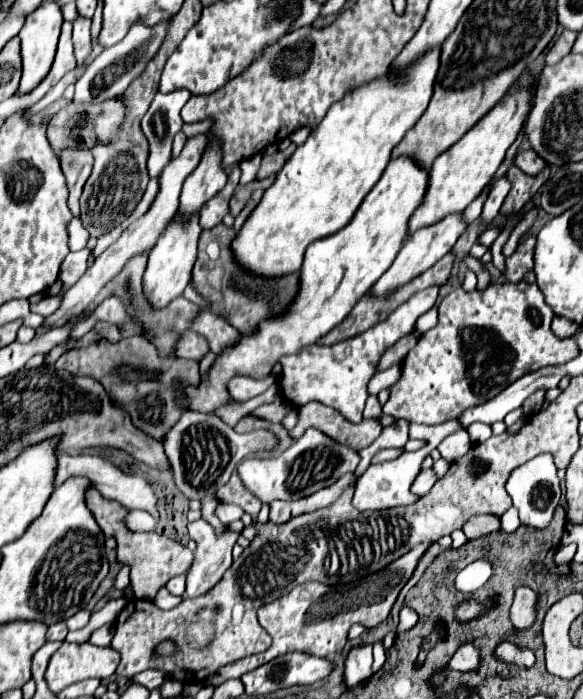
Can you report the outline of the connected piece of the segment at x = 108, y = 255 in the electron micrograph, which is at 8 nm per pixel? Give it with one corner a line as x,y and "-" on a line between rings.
195,135
195,137
189,137
189,139
187,139
187,143
185,143
181,155
175,157
175,159
171,159
169,165
163,169
163,173
161,173
161,177
159,177
159,193
157,193
155,201
151,203
149,211
147,211
141,219
137,219
133,225
129,225
129,227
123,231
123,235
121,235
107,251
103,251
103,253
95,259
95,263
85,271
85,275
65,293
65,297
63,297
63,301
61,301
61,309
59,309
57,313
53,313
51,317
45,319
43,331
37,331
37,337
41,337
45,331
49,331
49,329
53,329
53,327
65,325
71,315
81,313
81,311
95,299
95,295
105,287
105,283
111,281
111,279
123,269
123,265
131,259
131,255
141,253
141,251
151,251
151,247
155,245
155,241
159,239
159,235
161,235
163,229
167,227
167,223
171,221
171,217
179,211
179,195
181,195
183,181
185,181
185,177
199,165
199,159
201,159
205,147
207,147
207,137
205,137
205,135

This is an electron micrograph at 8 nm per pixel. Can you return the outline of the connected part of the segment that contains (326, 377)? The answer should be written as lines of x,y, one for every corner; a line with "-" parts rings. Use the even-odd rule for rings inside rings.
439,287
423,289
415,293
411,299
407,299
403,305
399,305
383,323
377,323
363,335
357,335
347,341
339,341
331,347
311,345
311,347
303,347
303,351
295,355
283,355
283,359
279,359
283,371
277,379
281,395
295,407
301,407
309,401
319,401
339,411
347,421
361,423
363,407
369,397
367,383
377,371
377,363
381,355
391,345
395,345
401,337
409,335
415,329
415,321
435,305
437,295
439,295

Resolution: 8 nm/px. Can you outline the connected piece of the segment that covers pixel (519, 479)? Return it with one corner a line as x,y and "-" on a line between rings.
543,453
533,457
531,461
519,465
509,481
507,481
507,493
513,499
513,505
519,509
519,519
523,525
533,527
533,529
545,529
553,517
555,507
559,505
561,497
561,487
559,487
559,477
557,477
557,467
553,463
551,453

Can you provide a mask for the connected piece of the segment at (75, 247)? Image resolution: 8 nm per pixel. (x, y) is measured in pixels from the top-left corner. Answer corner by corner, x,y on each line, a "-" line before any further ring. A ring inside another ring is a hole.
73,219
73,221
69,223
69,247
71,247
71,251
81,251
81,249
85,249
87,239
89,239
89,233
87,233
85,227
81,225
81,221
79,221
79,219

